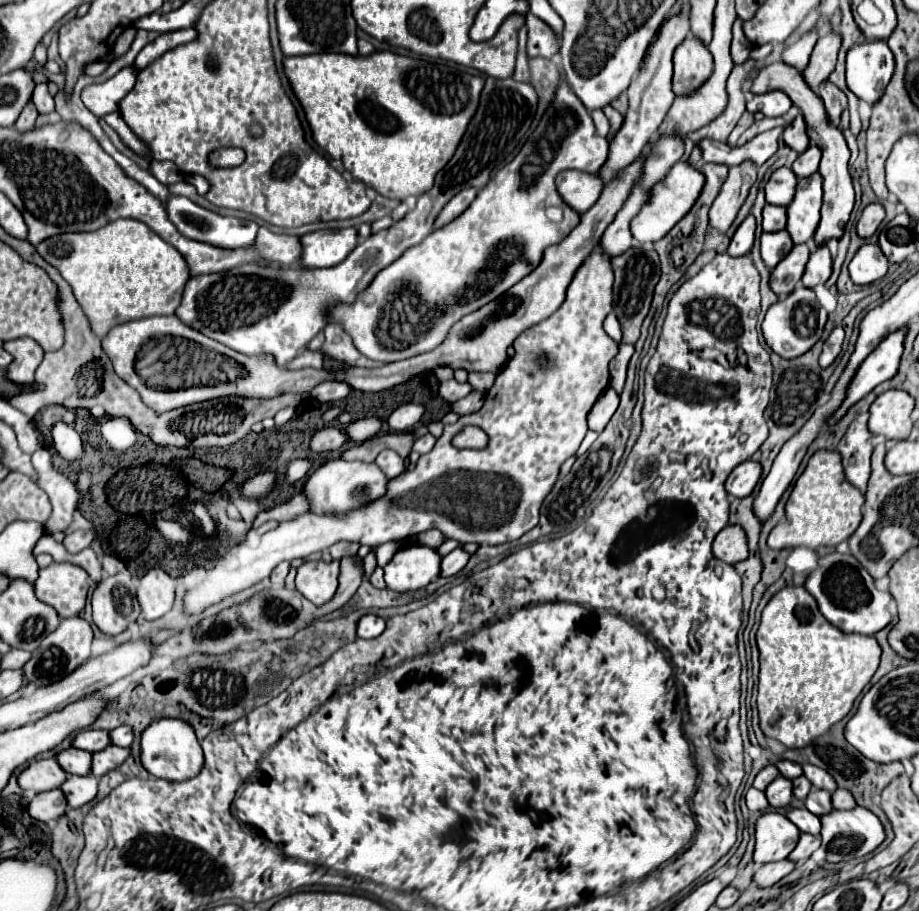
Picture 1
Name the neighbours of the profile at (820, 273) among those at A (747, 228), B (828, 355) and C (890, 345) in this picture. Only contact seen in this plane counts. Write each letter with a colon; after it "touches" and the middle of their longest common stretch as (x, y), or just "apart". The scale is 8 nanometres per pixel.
A: apart
B: apart
C: apart

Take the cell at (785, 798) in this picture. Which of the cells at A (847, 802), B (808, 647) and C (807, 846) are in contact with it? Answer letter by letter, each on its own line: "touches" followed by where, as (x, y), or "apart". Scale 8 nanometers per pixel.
A: apart
B: apart
C: apart

